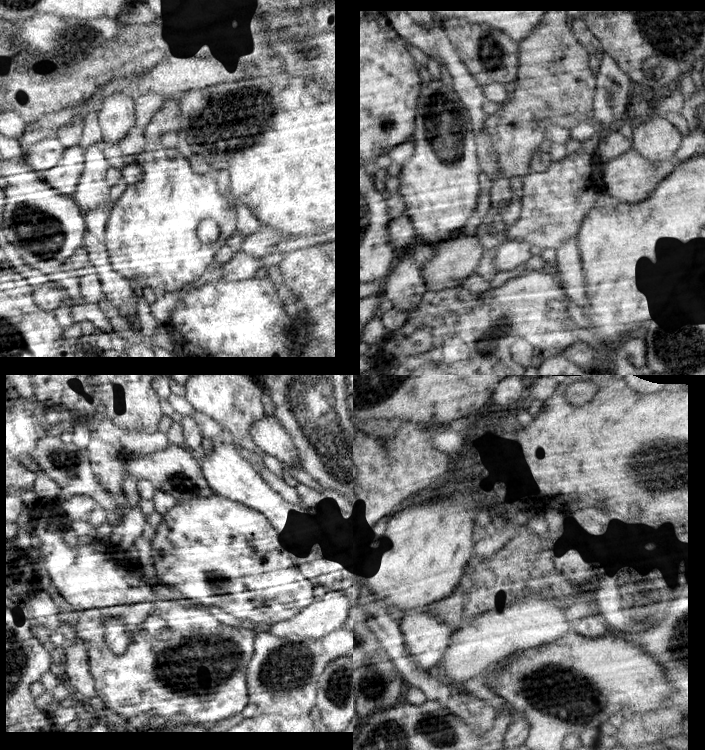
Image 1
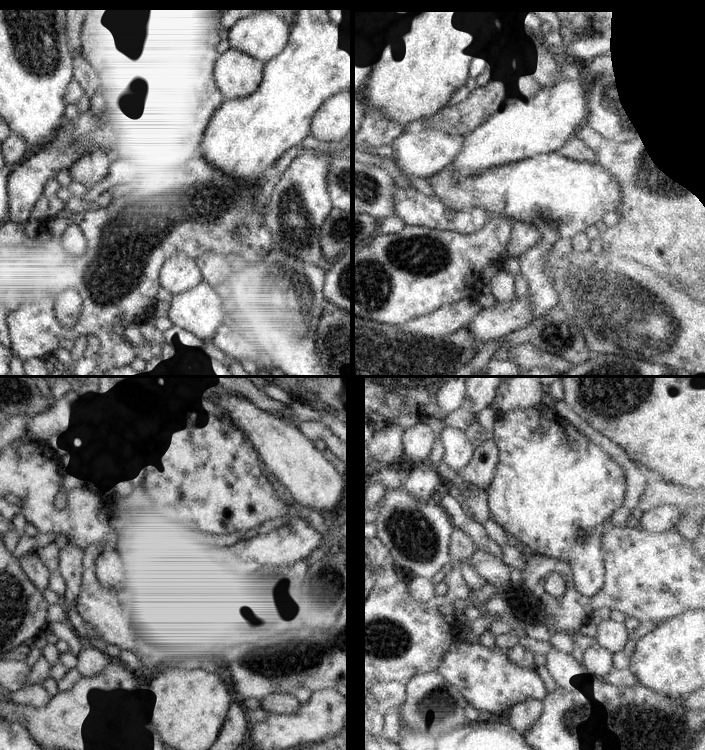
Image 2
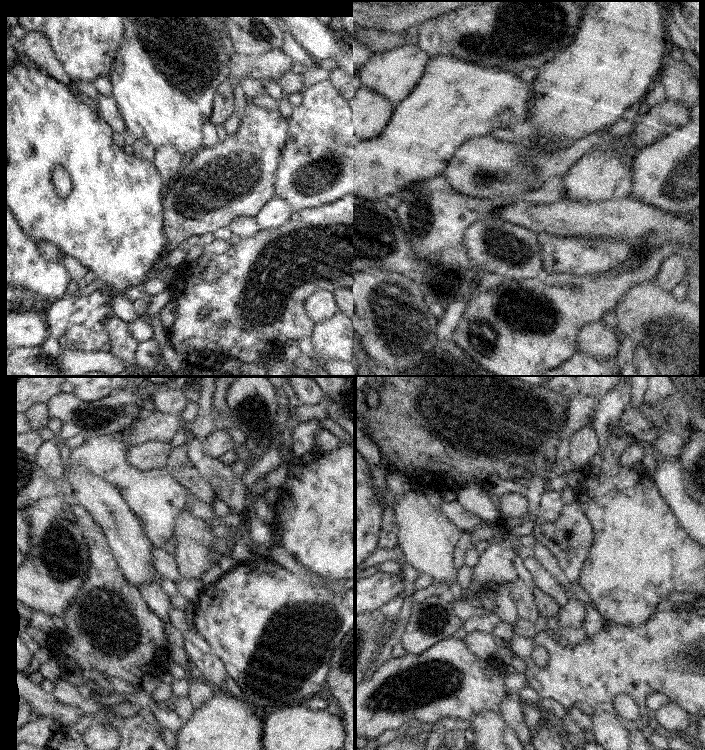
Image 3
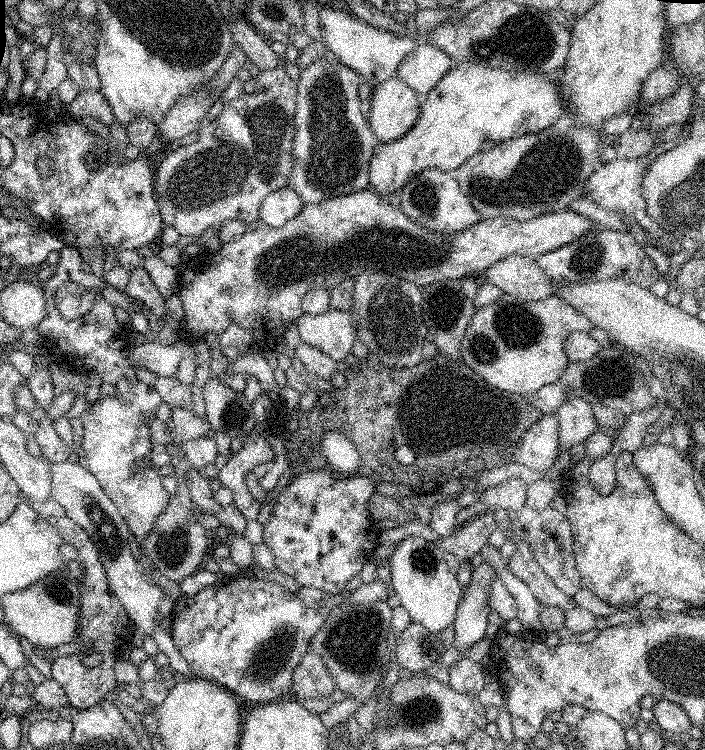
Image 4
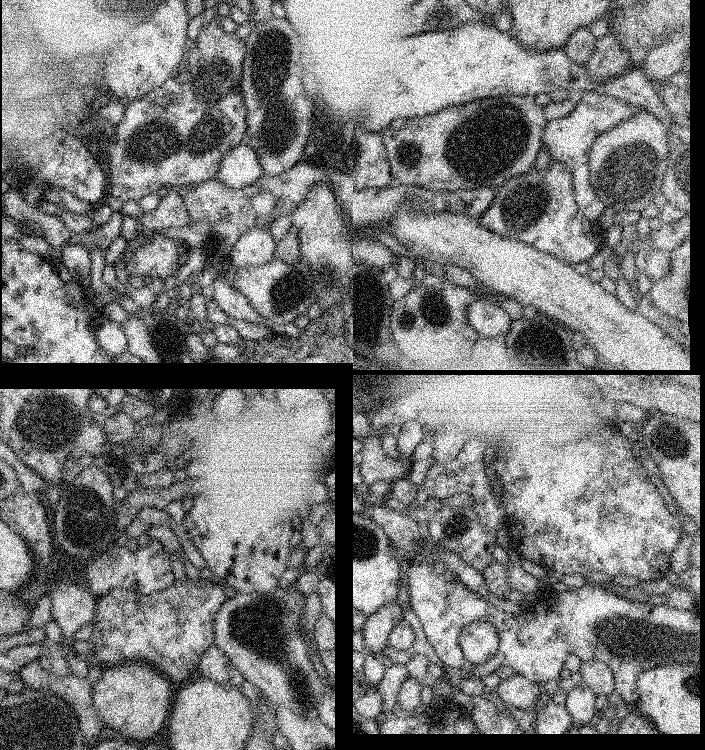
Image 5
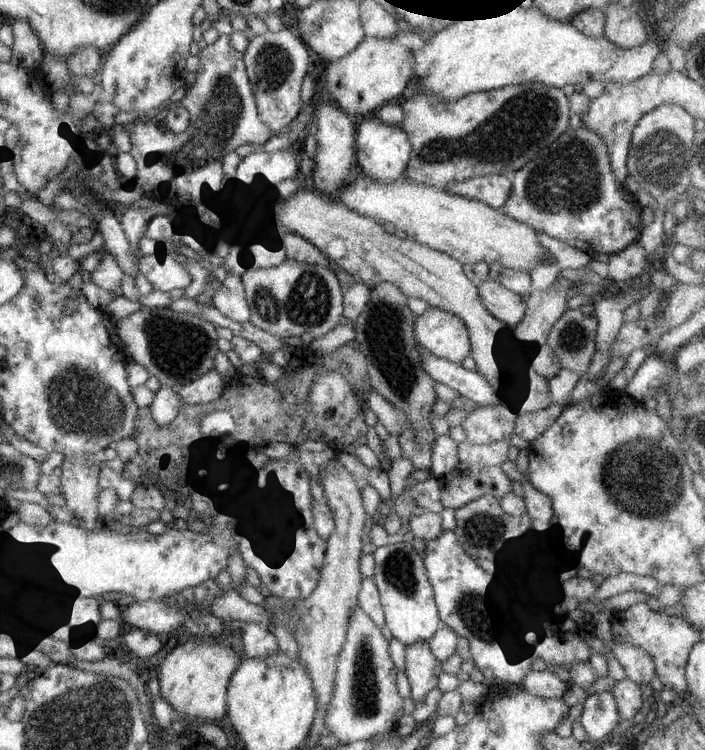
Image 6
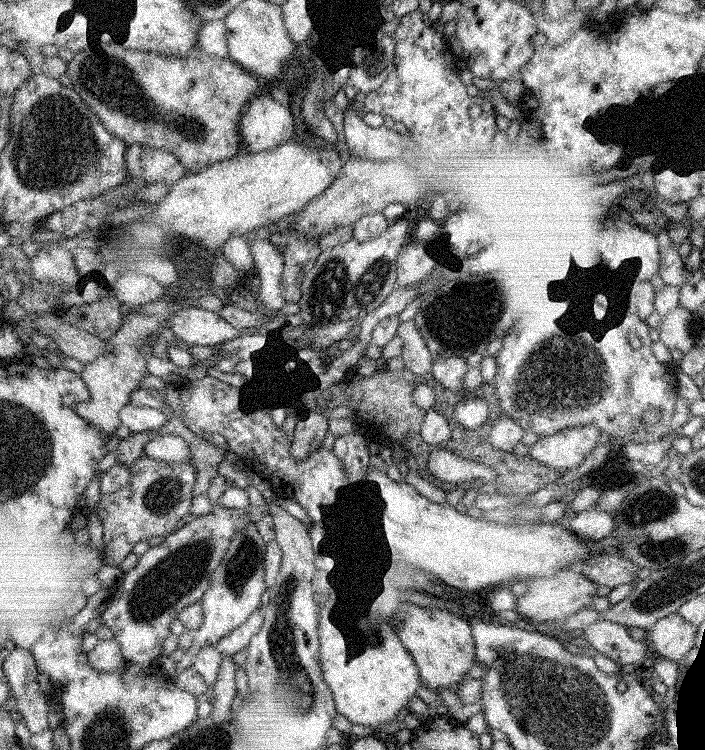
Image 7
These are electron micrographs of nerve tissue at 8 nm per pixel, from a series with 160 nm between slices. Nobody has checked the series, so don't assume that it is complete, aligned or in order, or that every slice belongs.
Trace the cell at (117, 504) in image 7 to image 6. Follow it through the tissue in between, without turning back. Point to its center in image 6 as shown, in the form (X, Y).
(485, 531)

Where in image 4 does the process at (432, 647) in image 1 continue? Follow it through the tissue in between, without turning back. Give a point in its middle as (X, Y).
(617, 186)

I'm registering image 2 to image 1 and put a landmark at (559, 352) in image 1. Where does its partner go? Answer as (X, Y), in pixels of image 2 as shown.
(172, 269)

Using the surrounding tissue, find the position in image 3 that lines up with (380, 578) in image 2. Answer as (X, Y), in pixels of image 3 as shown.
(458, 624)

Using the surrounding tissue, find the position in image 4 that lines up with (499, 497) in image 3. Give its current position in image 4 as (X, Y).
(485, 505)

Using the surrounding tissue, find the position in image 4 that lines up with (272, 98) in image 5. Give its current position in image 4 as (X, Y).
(331, 132)

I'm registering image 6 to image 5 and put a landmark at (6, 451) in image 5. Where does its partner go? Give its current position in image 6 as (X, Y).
(43, 452)

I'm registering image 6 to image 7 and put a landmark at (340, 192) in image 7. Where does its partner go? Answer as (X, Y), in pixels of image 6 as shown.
(306, 202)

